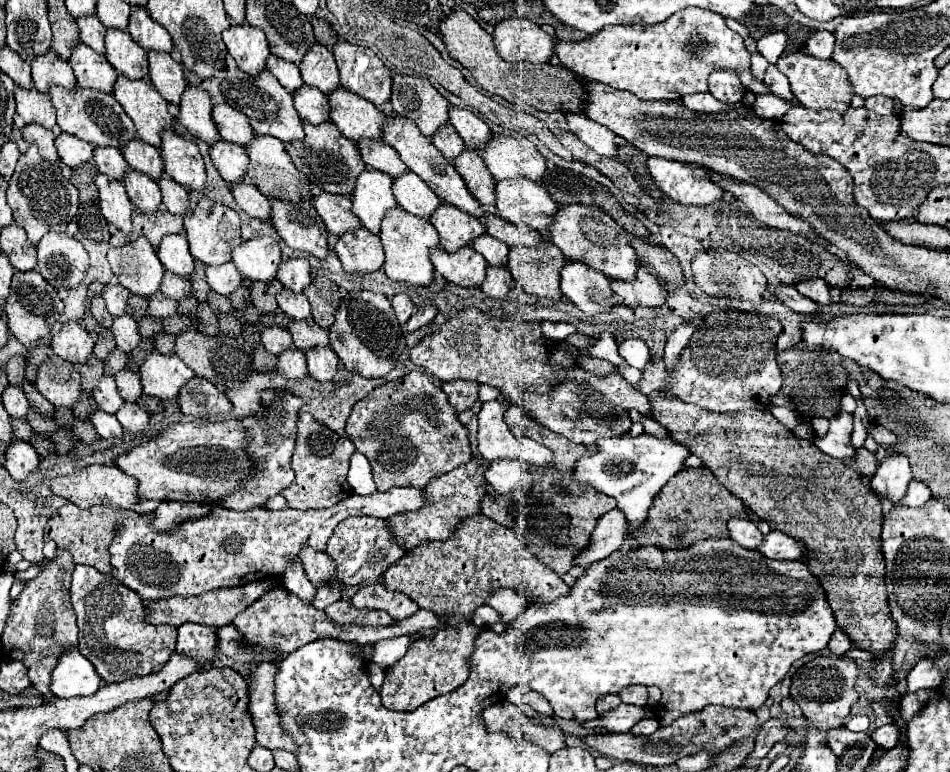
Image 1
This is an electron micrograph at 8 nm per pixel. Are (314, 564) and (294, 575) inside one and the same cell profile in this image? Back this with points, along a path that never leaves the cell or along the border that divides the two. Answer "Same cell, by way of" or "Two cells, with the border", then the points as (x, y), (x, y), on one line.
Two cells, with the border (299, 558), (300, 561), (303, 563), (309, 582), (313, 584), (313, 586), (316, 589)

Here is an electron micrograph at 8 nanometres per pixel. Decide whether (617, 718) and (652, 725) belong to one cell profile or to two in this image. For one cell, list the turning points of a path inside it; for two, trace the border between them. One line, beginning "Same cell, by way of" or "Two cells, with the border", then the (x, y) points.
Two cells, with the border (631, 731), (634, 728), (634, 725), (637, 722), (639, 722), (639, 720), (645, 719), (648, 715), (652, 713)

